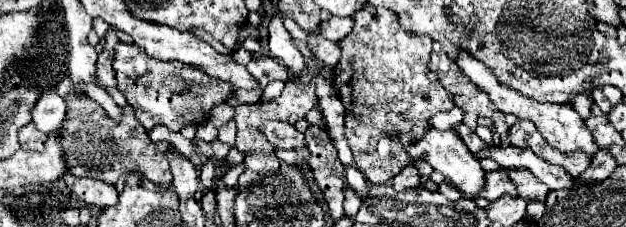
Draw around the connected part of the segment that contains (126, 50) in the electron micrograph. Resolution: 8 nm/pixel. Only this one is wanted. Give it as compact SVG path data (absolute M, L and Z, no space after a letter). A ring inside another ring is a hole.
M119 42L115 46L115 60L113 60L113 70L115 70L115 80L117 88L123 92L127 102L135 108L137 120L143 124L143 128L149 132L153 126L161 124L167 126L171 132L179 132L185 124L201 124L201 118L207 118L211 108L215 104L221 104L227 100L227 94L233 92L231 84L221 84L219 80L209 82L209 86L199 88L197 92L187 92L185 84L177 86L175 74L183 72L183 64L179 62L163 62L147 56L139 46L135 44L123 44ZM159 88L177 88L183 90L181 94L159 94Z

